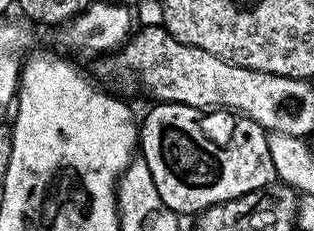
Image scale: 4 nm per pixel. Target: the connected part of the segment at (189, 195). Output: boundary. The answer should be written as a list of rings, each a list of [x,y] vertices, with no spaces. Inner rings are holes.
[[[157,103],[152,107],[154,109],[146,115],[145,122],[142,120],[139,125],[139,153],[150,168],[151,178],[163,203],[174,213],[196,215],[215,203],[230,201],[239,195],[262,189],[264,185],[274,184],[275,166],[271,163],[269,133],[250,117],[227,109],[206,111],[190,105]]]

